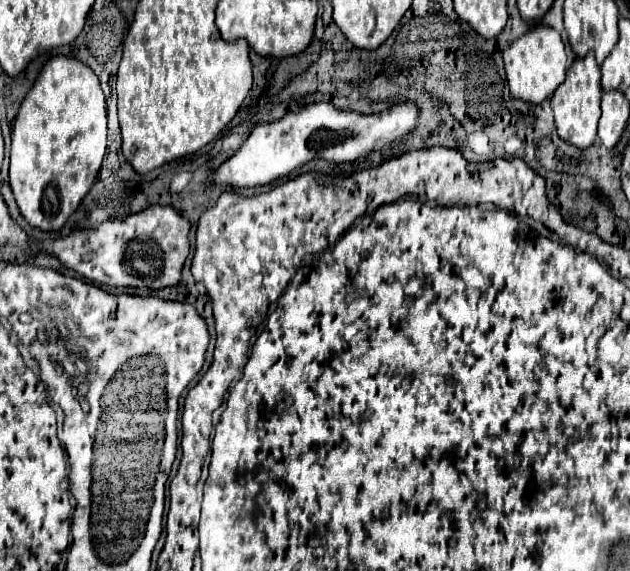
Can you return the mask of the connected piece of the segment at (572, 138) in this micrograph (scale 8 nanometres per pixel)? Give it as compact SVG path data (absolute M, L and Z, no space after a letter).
M588 53L584 59L576 59L572 63L572 67L568 69L566 81L552 95L554 123L556 123L560 139L564 139L566 143L578 149L590 147L596 141L596 127L600 119L600 99L602 99L600 67L594 59L594 53Z

